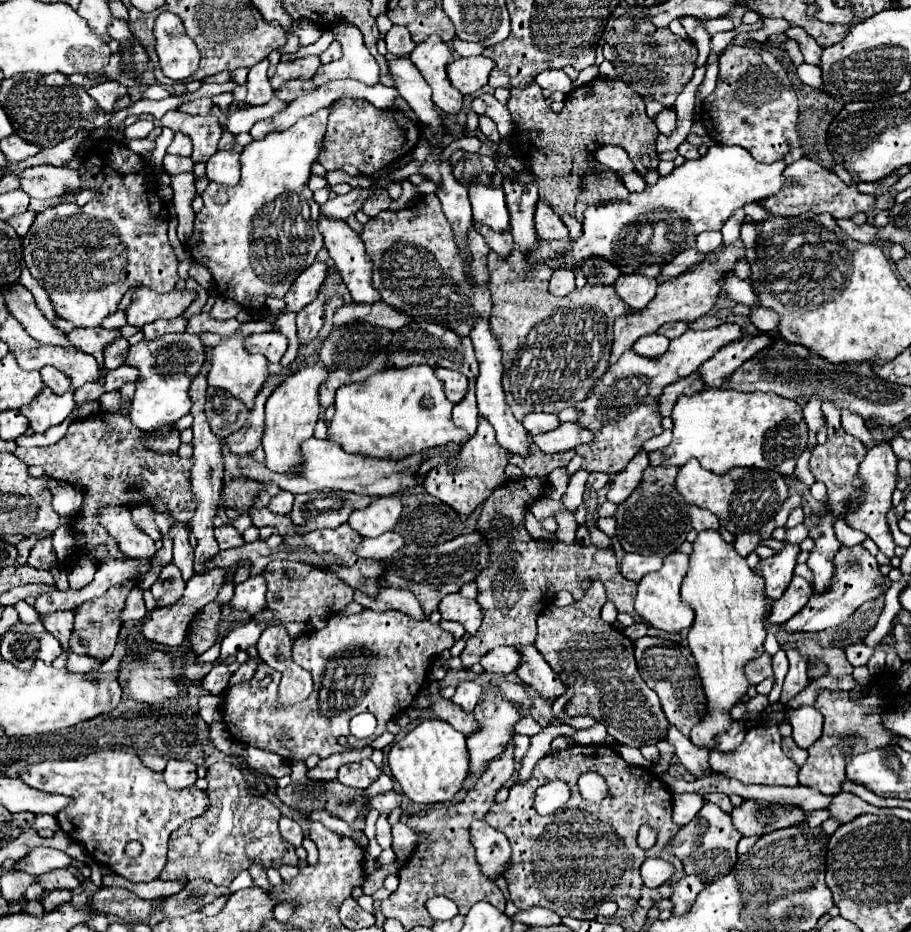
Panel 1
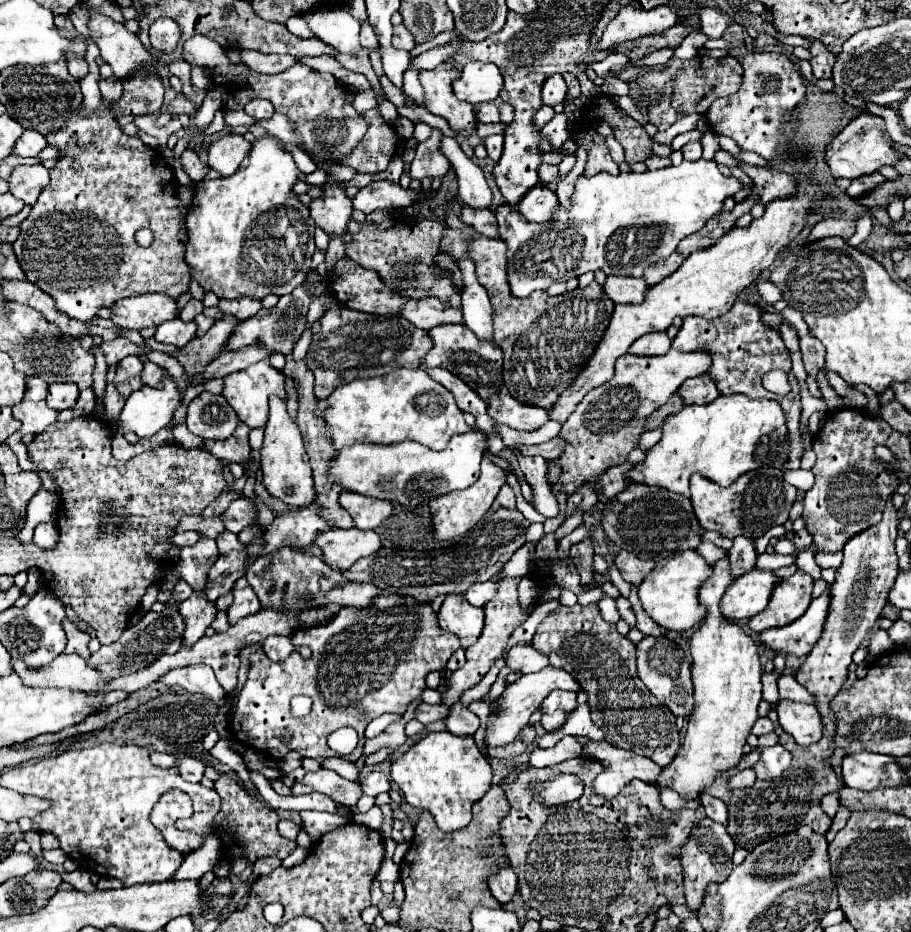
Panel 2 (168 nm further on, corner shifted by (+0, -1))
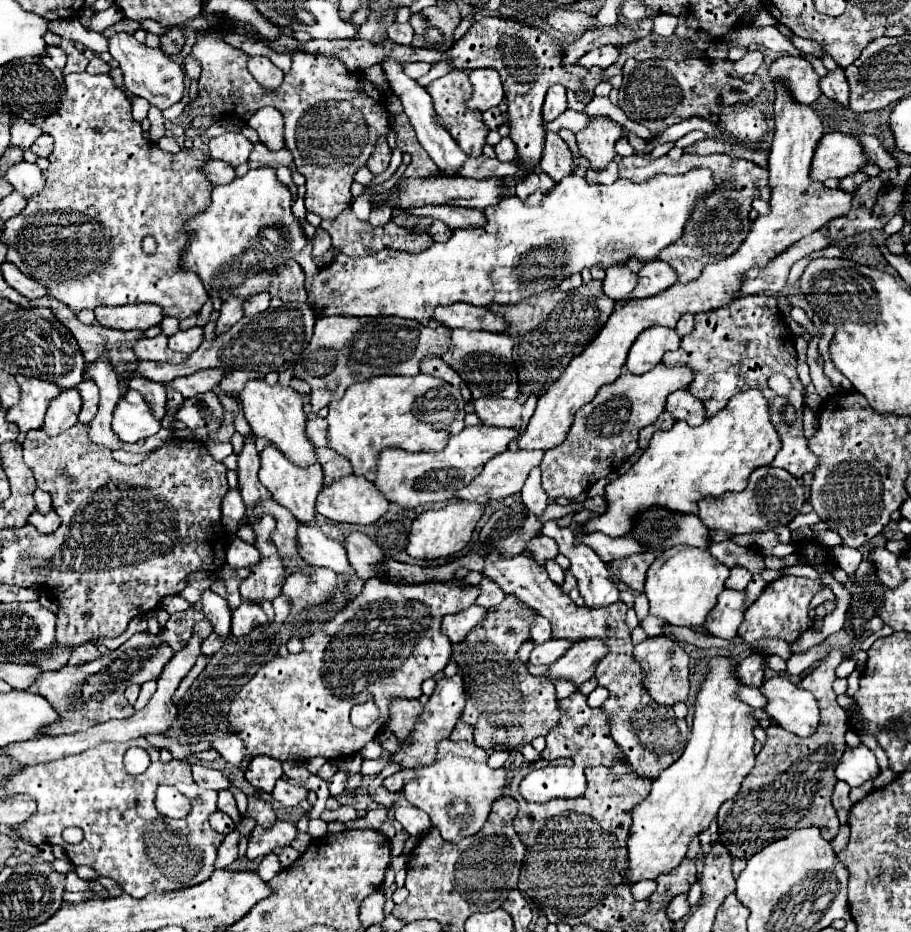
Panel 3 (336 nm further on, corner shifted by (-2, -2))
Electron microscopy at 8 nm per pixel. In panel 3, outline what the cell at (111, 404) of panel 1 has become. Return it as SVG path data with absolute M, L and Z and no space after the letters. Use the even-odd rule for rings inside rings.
M133 374L129 378L129 388L139 390L143 396L147 396L147 402L151 402L151 406L155 406L155 410L159 410L159 418L163 418L163 414L165 414L165 386L163 384Z

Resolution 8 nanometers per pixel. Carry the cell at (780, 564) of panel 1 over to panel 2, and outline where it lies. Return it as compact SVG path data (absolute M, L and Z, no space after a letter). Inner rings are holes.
M751 569L729 585L725 597L721 599L721 613L725 613L731 621L751 619L767 607L775 583L777 577L773 571Z

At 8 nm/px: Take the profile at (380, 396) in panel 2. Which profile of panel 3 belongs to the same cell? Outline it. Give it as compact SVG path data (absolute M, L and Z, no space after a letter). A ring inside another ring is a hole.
M427 374L375 376L349 386L341 400L329 404L327 446L351 462L353 474L361 474L371 482L379 450L387 446L399 446L411 452L443 450L449 436L463 430L463 416L465 404L459 390L439 378ZM413 410L417 410L417 414ZM429 410L437 410L437 428L433 422L421 420L429 418Z

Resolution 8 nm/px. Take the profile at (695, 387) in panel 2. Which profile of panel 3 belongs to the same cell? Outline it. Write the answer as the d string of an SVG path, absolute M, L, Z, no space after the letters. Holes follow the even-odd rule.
M689 390L673 392L667 398L665 408L671 410L671 414L675 414L675 420L691 422L691 426L699 426L707 416L707 410L705 410L703 402L699 402L699 398L695 398Z

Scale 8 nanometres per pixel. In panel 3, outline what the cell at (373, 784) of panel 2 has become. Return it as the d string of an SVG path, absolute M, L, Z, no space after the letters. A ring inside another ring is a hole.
M401 770L401 772L393 774L393 776L387 776L387 778L383 780L383 788L387 788L389 792L399 792L399 790L403 788L403 784L405 784L407 778L415 778L415 772L411 772L411 770Z

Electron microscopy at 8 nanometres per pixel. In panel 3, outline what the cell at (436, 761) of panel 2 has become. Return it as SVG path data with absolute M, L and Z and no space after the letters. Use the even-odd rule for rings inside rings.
M441 740L437 746L437 758L433 764L429 766L415 766L415 780L407 780L403 786L403 794L407 798L409 804L413 804L415 808L421 808L429 814L431 822L439 828L441 836L449 842L459 842L465 836L471 836L475 832L479 832L487 820L487 814L491 812L491 802L499 796L503 796L503 788L507 786L507 772L505 768L493 770L487 766L487 752L483 748L479 748L473 742L453 742L453 740Z

